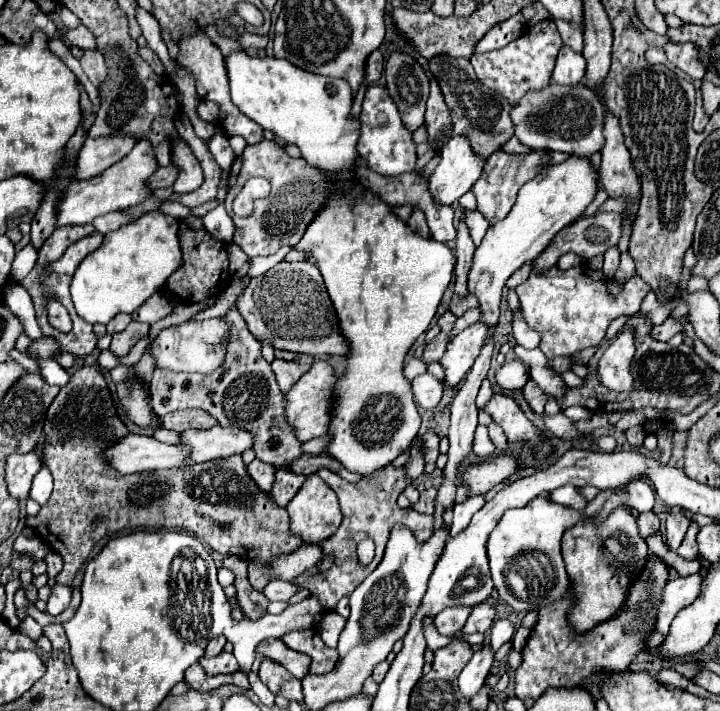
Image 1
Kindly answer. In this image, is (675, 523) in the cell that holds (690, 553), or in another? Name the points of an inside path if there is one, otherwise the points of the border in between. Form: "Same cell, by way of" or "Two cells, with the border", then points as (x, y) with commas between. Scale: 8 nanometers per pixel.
Two cells, with the border (677, 552), (678, 548), (682, 545), (682, 542), (684, 541), (686, 532), (688, 531), (691, 522)

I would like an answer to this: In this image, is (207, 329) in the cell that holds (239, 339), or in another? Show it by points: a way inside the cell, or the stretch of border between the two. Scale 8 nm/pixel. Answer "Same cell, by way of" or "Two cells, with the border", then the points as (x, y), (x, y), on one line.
Two cells, with the border (156, 366), (169, 368), (174, 372), (202, 373), (205, 375), (215, 372), (224, 363), (229, 336), (229, 326), (221, 317)

